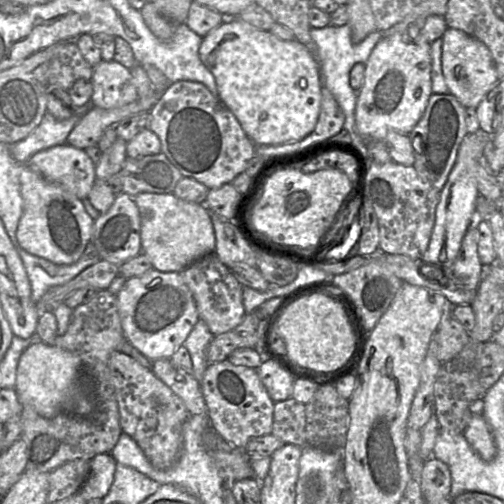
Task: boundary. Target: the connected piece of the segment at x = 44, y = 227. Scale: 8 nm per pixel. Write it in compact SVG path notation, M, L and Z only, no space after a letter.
M20 164L19 180L23 199L23 214L16 231L19 246L54 264L75 263L91 241L94 226L94 220L86 212L82 200L25 164Z

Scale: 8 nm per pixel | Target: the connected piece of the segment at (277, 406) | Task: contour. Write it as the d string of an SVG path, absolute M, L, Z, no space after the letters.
M293 397L274 403L271 434L288 444L306 446L305 405Z

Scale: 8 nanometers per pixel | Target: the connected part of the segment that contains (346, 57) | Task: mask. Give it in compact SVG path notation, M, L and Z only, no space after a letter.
M348 23L342 26L328 25L323 28L311 28L310 34L317 45L317 61L322 75L322 85L330 90L342 109L345 116L344 129L351 135L352 142L366 149L366 141L360 136L356 126L357 91L350 85L350 71L356 63L366 64L372 50L383 37L383 31L376 30L370 33L358 44L352 42L351 27Z

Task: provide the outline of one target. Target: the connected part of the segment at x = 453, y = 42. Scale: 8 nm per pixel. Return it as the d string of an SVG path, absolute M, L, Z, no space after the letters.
M448 27L443 36L442 70L449 93L466 108L477 108L488 91L500 80L489 48L462 30Z

